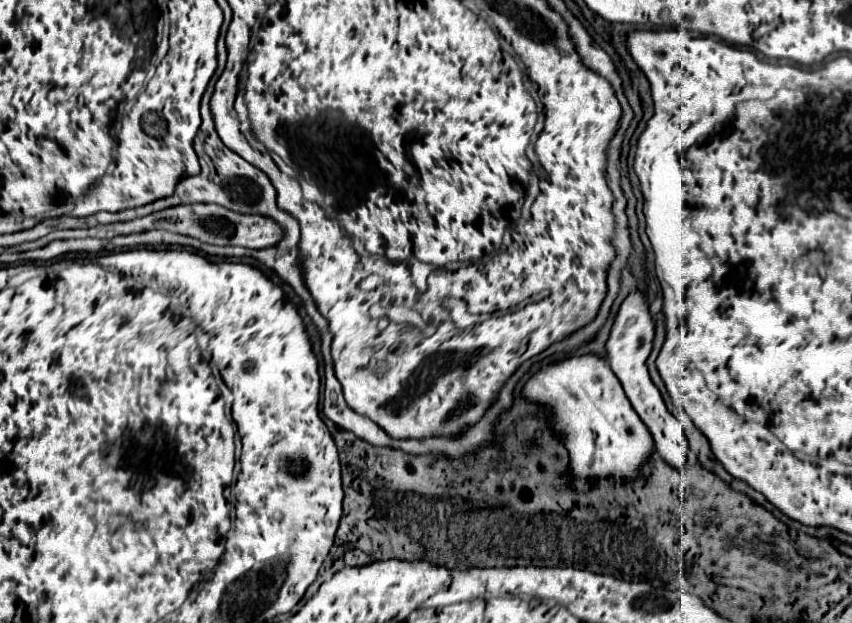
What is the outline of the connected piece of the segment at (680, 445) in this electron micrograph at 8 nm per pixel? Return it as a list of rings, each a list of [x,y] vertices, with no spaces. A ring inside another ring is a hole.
[[[631,291],[625,301],[619,307],[619,313],[615,317],[613,329],[609,333],[609,339],[605,343],[605,351],[607,351],[607,361],[611,371],[615,373],[615,377],[621,381],[627,399],[631,401],[635,413],[641,417],[641,421],[645,421],[645,425],[649,427],[649,431],[655,435],[655,445],[657,445],[657,455],[671,465],[677,471],[685,471],[687,467],[687,455],[689,455],[689,441],[687,435],[681,427],[681,423],[667,411],[659,389],[655,387],[655,383],[649,377],[647,371],[647,357],[651,353],[653,347],[653,337],[655,337],[655,321],[649,313],[649,303],[647,303],[647,295],[645,291]]]

